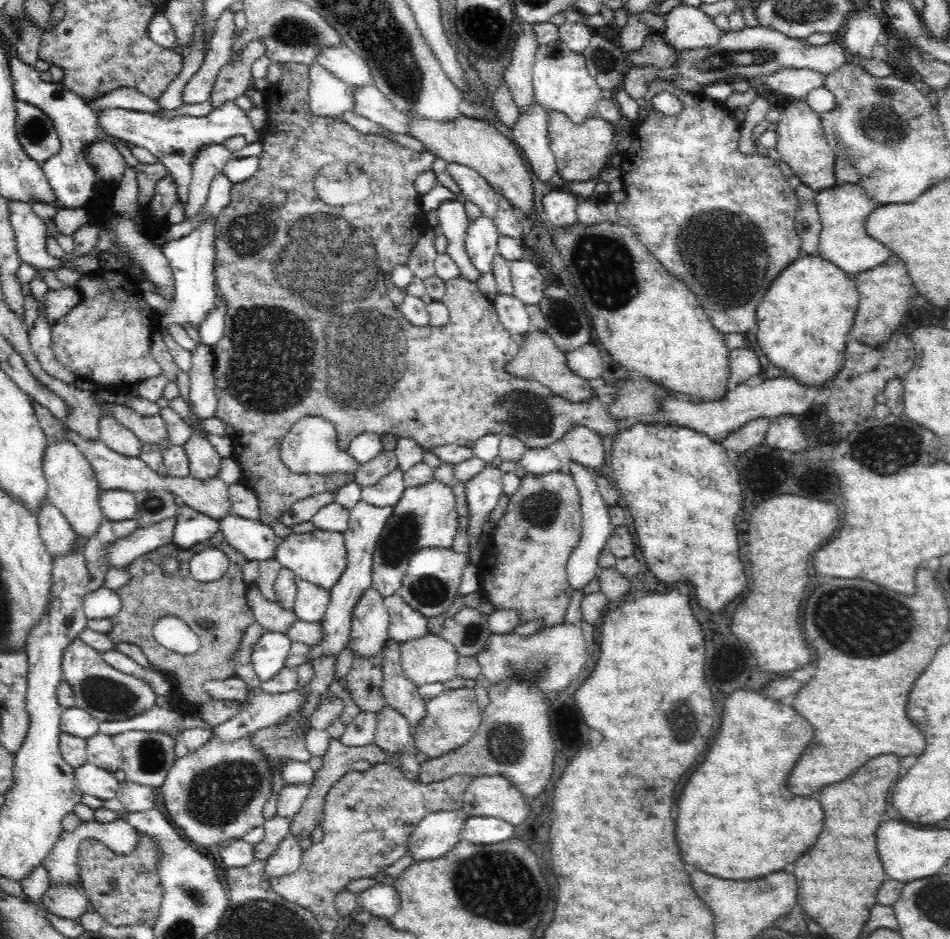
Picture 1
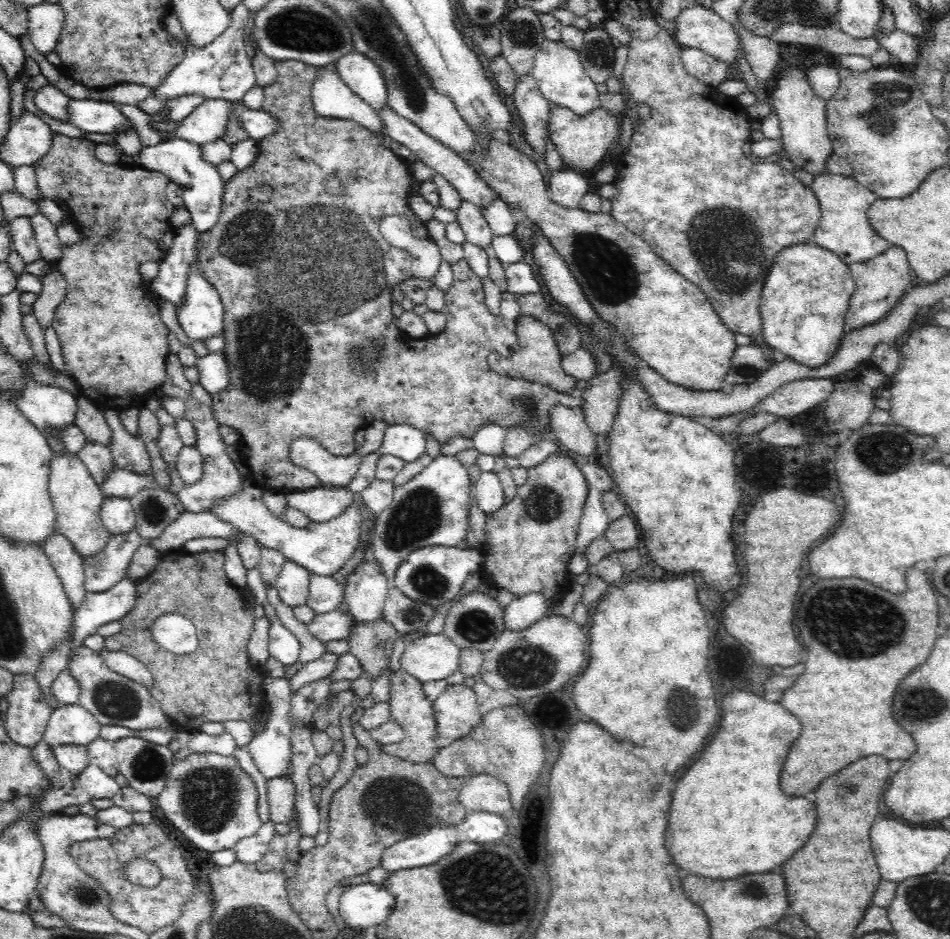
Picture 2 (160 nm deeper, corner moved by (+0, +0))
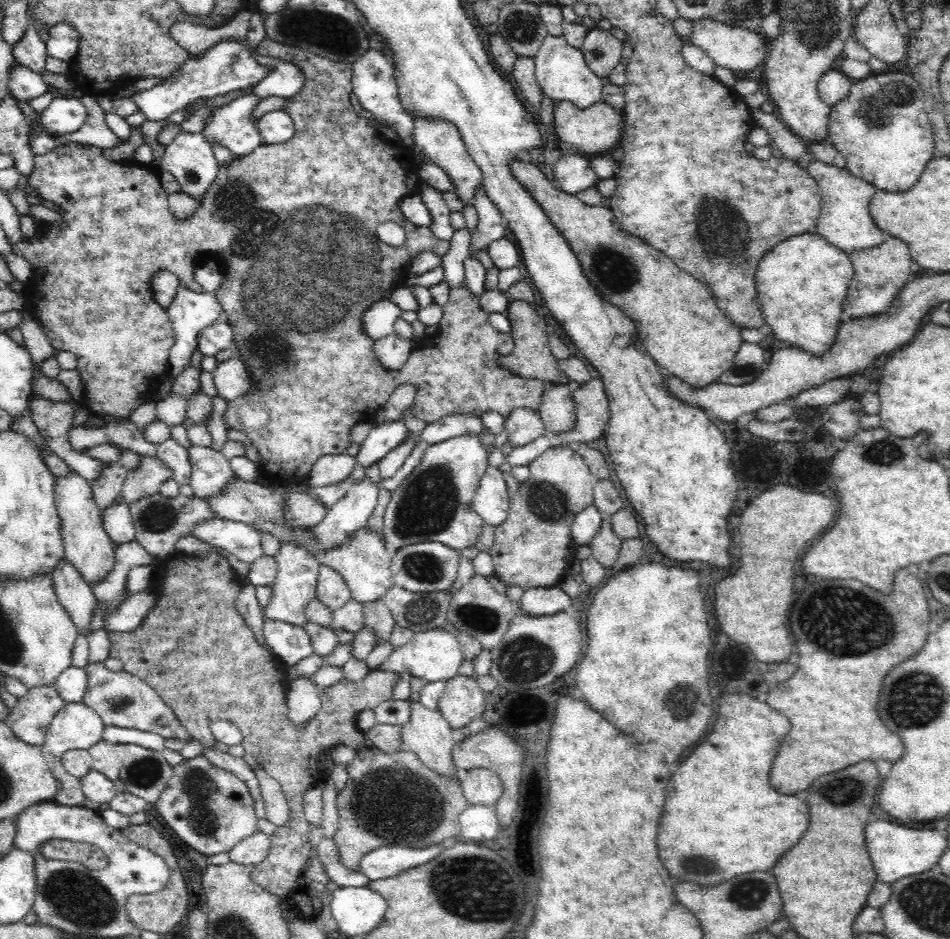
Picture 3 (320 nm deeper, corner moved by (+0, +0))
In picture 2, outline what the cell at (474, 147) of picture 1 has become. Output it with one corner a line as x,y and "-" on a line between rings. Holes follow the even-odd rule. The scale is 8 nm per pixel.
494,138
489,142
488,152
475,152
475,159
470,159
469,165
500,199
514,204
543,232
564,259
597,314
612,327
616,326
616,330
636,356
648,362
652,371
677,386
696,391
714,391
721,388
737,348
735,333
728,330
723,322
720,324
721,318
715,310
712,312
712,304
708,302
704,292
700,292
700,288
688,284
688,279
658,256
642,237
616,222
610,213
560,207
553,202
549,196
549,187
544,183
536,163
512,145
506,146

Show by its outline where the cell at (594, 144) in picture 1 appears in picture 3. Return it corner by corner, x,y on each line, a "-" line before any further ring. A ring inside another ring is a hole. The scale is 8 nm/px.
569,100
555,102
553,127
564,148
582,153
584,156
596,156
608,153
622,136
624,125
622,114
608,103
601,101
588,106
578,108

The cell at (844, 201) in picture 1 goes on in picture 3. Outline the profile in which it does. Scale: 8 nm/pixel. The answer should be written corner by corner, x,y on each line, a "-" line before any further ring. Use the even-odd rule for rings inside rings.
813,157
805,169
816,179
822,195
821,213
814,228
817,234
848,255
850,252
876,247
891,237
877,227
869,211
871,198
877,191
876,187
861,178
856,178
846,168
838,168

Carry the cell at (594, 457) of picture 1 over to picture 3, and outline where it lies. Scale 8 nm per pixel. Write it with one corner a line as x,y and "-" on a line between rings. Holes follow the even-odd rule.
552,383
550,389
543,389
542,402
540,402
539,412
542,415
546,432
558,434
558,432
568,432
576,424
575,402
570,394
567,384

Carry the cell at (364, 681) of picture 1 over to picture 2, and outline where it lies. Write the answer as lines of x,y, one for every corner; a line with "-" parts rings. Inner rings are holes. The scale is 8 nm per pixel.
384,618
368,624
355,623
347,640
349,652
358,658
364,673
376,678
388,667
392,646
400,636
393,625

